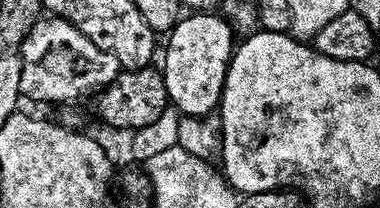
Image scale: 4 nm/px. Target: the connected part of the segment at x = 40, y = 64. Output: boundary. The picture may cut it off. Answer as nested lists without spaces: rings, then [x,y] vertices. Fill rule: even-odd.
[[[55,16],[32,27],[18,47],[20,55],[20,92],[36,102],[64,102],[87,90],[99,91],[114,81],[122,68],[110,52],[102,52],[72,23]]]

